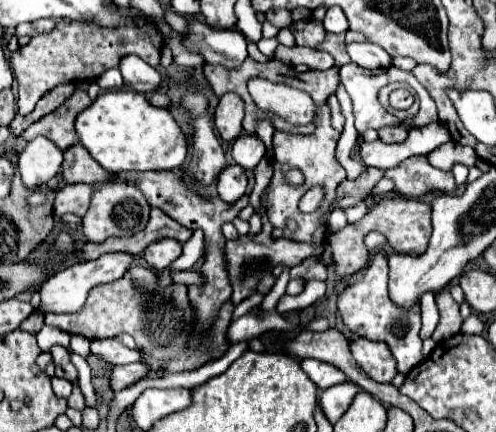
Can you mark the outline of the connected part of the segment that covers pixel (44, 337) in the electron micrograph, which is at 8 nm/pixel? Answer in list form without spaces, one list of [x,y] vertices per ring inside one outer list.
[[[45,324],[37,334],[37,342],[39,342],[41,352],[49,352],[51,346],[55,346],[55,344],[61,344],[61,346],[69,348],[69,334],[65,334],[63,330],[59,330],[55,326]]]

